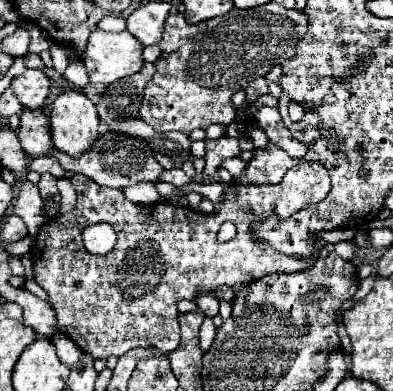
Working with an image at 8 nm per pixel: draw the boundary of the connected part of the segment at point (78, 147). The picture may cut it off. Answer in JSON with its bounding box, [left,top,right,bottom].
[50,89,100,157]

